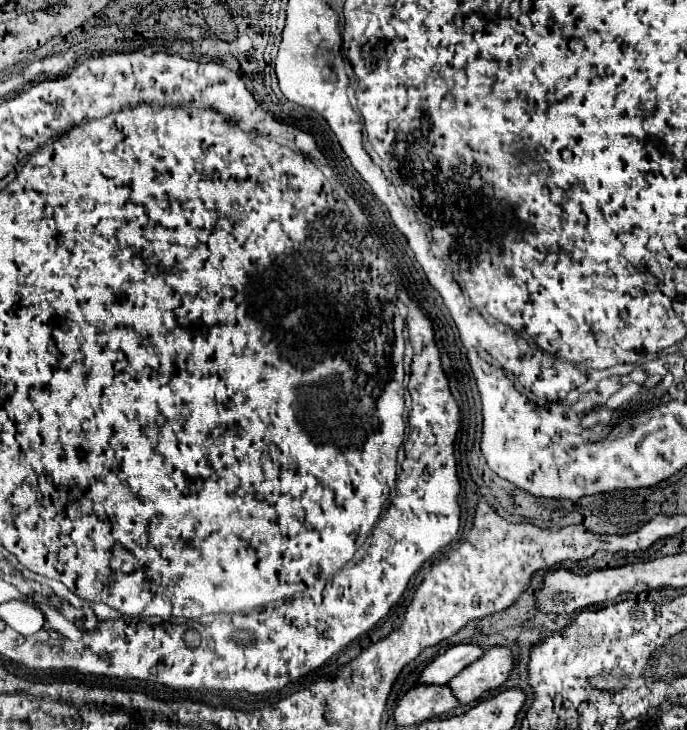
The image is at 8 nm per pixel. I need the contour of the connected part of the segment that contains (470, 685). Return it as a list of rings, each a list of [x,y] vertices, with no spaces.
[[[493,646],[479,658],[479,662],[459,672],[449,686],[463,706],[473,706],[473,702],[479,702],[485,694],[499,690],[505,680],[509,680],[511,672],[513,652],[507,646]]]

